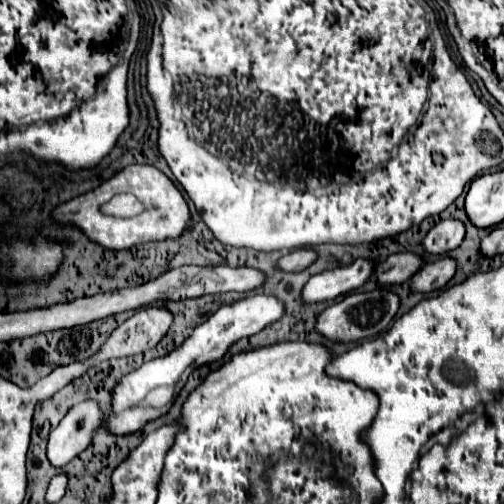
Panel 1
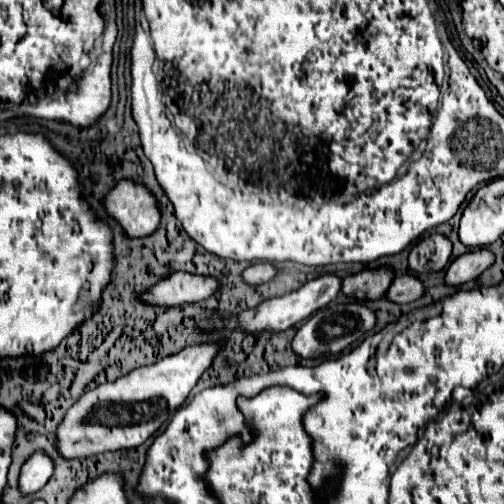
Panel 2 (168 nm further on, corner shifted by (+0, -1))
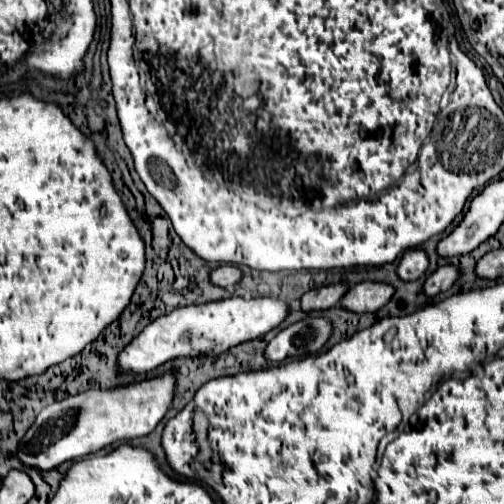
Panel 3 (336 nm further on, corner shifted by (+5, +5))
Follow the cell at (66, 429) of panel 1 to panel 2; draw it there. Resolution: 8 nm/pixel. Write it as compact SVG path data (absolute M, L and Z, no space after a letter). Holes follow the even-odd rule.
M36 450L22 466L20 490L24 494L32 494L40 490L50 480L52 474L54 474L54 460L44 450Z

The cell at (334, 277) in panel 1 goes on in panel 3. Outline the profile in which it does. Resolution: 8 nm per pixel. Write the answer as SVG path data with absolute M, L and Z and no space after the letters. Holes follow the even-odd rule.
M225 298L207 304L175 308L171 314L153 320L117 358L119 374L147 374L175 358L219 356L229 348L259 338L277 328L289 312L289 304L279 298Z

